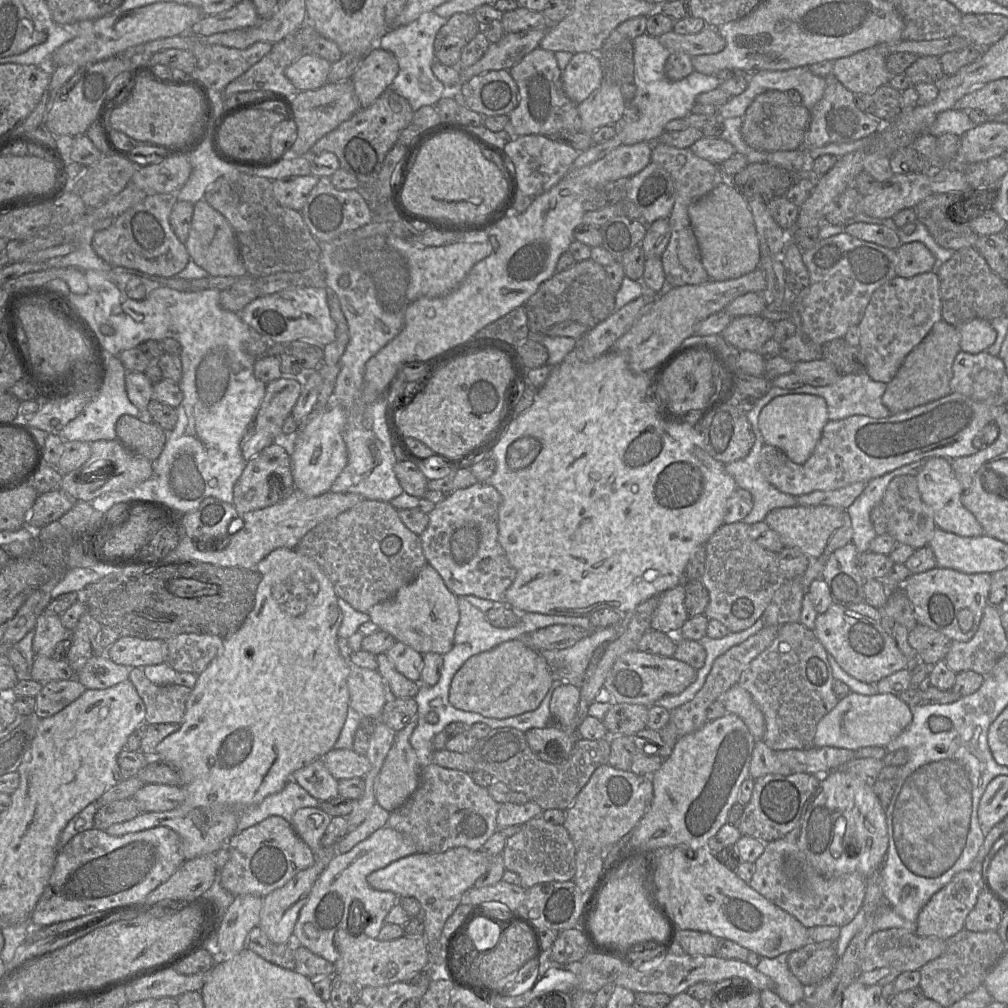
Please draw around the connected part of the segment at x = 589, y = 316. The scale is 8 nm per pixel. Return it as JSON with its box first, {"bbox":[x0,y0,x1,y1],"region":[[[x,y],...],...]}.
{"bbox":[524,259,615,335],"region":[[[591,259],[576,262],[571,268],[562,272],[556,272],[551,278],[542,282],[537,291],[524,304],[528,318],[528,328],[531,335],[546,335],[547,329],[566,320],[576,321],[592,329],[605,320],[615,311],[615,293],[612,293],[608,285],[608,277],[605,267]]]}

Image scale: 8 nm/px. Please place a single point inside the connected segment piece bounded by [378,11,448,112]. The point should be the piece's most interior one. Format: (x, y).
(413, 44)

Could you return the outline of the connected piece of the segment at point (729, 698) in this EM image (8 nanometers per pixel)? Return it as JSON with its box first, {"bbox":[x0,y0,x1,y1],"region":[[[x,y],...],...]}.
{"bbox":[719,683,766,742],"region":[[[737,683],[723,693],[719,700],[727,713],[735,714],[742,719],[755,742],[763,740],[766,731],[765,718],[748,691]]]}

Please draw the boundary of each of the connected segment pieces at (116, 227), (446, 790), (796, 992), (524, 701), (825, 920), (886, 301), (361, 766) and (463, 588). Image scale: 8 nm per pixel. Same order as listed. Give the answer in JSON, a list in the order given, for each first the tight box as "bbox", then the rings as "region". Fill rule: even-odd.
[{"bbox":[92,193,190,276],"region":[[[175,193],[148,194],[117,216],[110,227],[95,232],[92,238],[94,252],[112,267],[133,269],[149,276],[176,276],[190,260],[185,244],[177,238],[169,222],[177,201]]]},{"bbox":[386,763,499,853],"region":[[[431,763],[421,767],[418,788],[404,804],[390,812],[386,825],[409,836],[417,853],[442,853],[455,847],[476,851],[497,831],[499,806],[487,788],[474,783],[471,773]]]},{"bbox":[755,953,808,1005],"region":[[[783,953],[776,958],[763,958],[755,969],[770,977],[774,982],[774,992],[786,1003],[793,1005],[807,996],[808,988],[791,973],[787,958],[789,953]]]},{"bbox":[449,640,553,719],"region":[[[511,640],[466,660],[452,678],[449,702],[458,710],[504,719],[535,710],[553,681],[550,667],[539,652],[521,640]]]},{"bbox":[749,832,866,928],"region":[[[791,832],[785,838],[766,844],[764,852],[754,864],[755,872],[749,882],[750,887],[776,906],[794,916],[806,928],[816,926],[843,927],[854,919],[863,905],[866,892],[866,878],[860,873],[844,874],[831,879],[822,877],[799,849],[796,843],[796,832]]]},{"bbox":[858,272,940,382],"region":[[[925,272],[912,278],[896,276],[881,285],[873,292],[858,325],[865,373],[874,381],[891,382],[907,355],[940,320],[940,289],[935,272]]]},{"bbox":[321,748,370,780],"region":[[[333,748],[321,759],[331,775],[337,780],[363,778],[370,770],[370,763],[366,755],[358,754],[352,748]]]},{"bbox":[419,482,516,604],"region":[[[477,482],[467,488],[454,490],[428,513],[429,524],[419,535],[425,558],[456,596],[474,595],[505,604],[505,593],[513,583],[516,571],[498,541],[498,510],[501,502],[500,493],[492,485]]]}]

